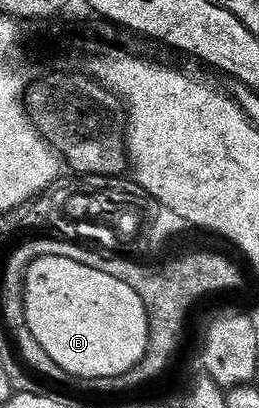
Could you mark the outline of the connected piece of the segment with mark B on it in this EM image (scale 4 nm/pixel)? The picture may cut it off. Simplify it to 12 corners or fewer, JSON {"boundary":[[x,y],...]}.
{"boundary":[[45,255],[25,316],[77,379],[149,352],[147,309],[119,277]]}

